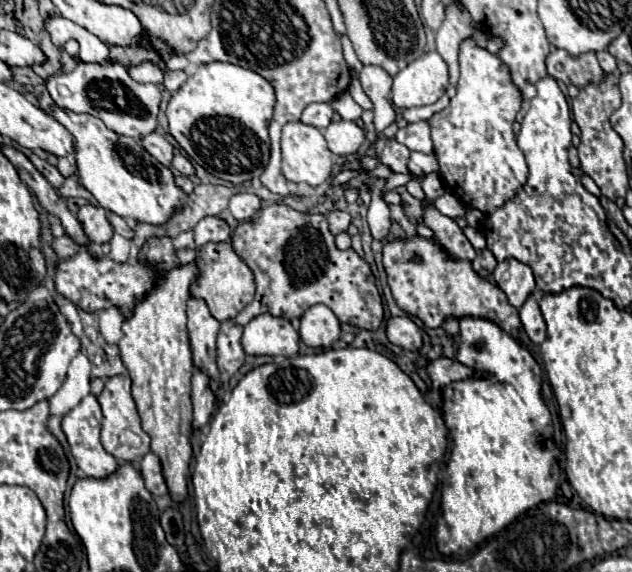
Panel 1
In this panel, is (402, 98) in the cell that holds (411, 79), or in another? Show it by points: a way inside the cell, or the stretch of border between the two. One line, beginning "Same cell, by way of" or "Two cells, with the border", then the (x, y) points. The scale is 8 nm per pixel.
Same cell, by way of (402, 88)

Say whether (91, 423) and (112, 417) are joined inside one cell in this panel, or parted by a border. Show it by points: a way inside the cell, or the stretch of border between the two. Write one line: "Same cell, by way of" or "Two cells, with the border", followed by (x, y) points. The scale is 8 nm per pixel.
Two cells, with the border (98, 398), (102, 411), (101, 443), (105, 451), (113, 455), (120, 463)

